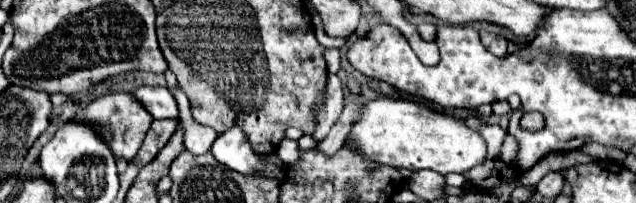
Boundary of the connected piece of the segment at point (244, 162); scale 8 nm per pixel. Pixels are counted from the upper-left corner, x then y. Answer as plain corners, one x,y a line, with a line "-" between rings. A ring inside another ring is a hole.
231,128
225,134
221,134
213,146
211,154
215,156
217,162
223,166
237,170
241,174
255,174
263,172
271,178
283,178
285,172
281,166
267,166
259,154
255,154
247,142
247,136
239,128

